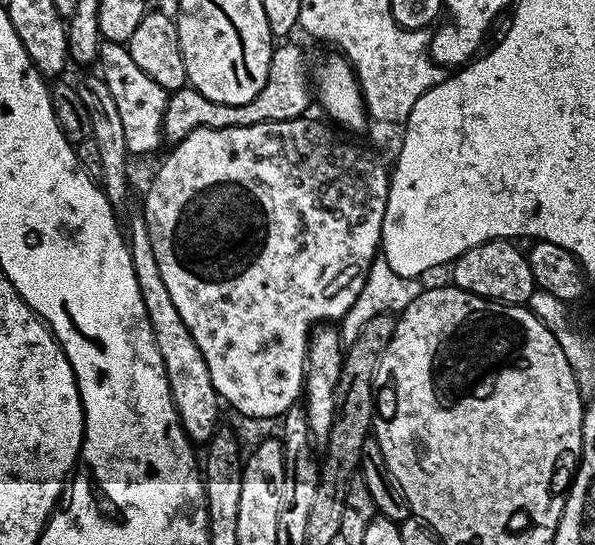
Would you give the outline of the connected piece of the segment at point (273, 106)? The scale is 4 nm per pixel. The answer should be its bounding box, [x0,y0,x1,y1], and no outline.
[164,45,314,144]

